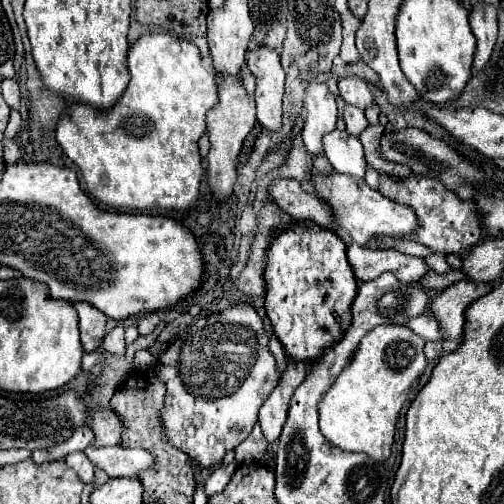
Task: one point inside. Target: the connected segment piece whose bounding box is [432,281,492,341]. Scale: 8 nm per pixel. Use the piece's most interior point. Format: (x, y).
(450, 308)

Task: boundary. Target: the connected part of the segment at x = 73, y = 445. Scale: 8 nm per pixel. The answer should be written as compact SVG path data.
M86 425L75 431L60 447L52 449L50 455L52 455L52 457L60 457L60 455L64 455L64 453L72 453L79 450L83 451L85 448L92 446L94 438L93 430L89 425Z

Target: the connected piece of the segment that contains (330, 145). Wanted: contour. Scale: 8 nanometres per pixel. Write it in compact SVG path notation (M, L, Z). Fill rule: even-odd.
M332 131L324 139L324 155L332 163L332 167L352 177L354 181L364 181L366 175L366 159L360 139L348 135L348 131Z

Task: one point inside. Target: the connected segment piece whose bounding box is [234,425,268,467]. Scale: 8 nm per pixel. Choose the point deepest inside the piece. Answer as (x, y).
(250, 451)

